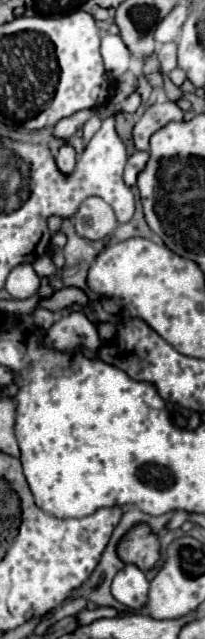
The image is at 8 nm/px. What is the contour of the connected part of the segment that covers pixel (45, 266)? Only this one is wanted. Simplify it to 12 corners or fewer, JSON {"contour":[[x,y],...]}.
{"contour":[[42,255],[32,263],[40,279],[56,273],[50,255]]}

